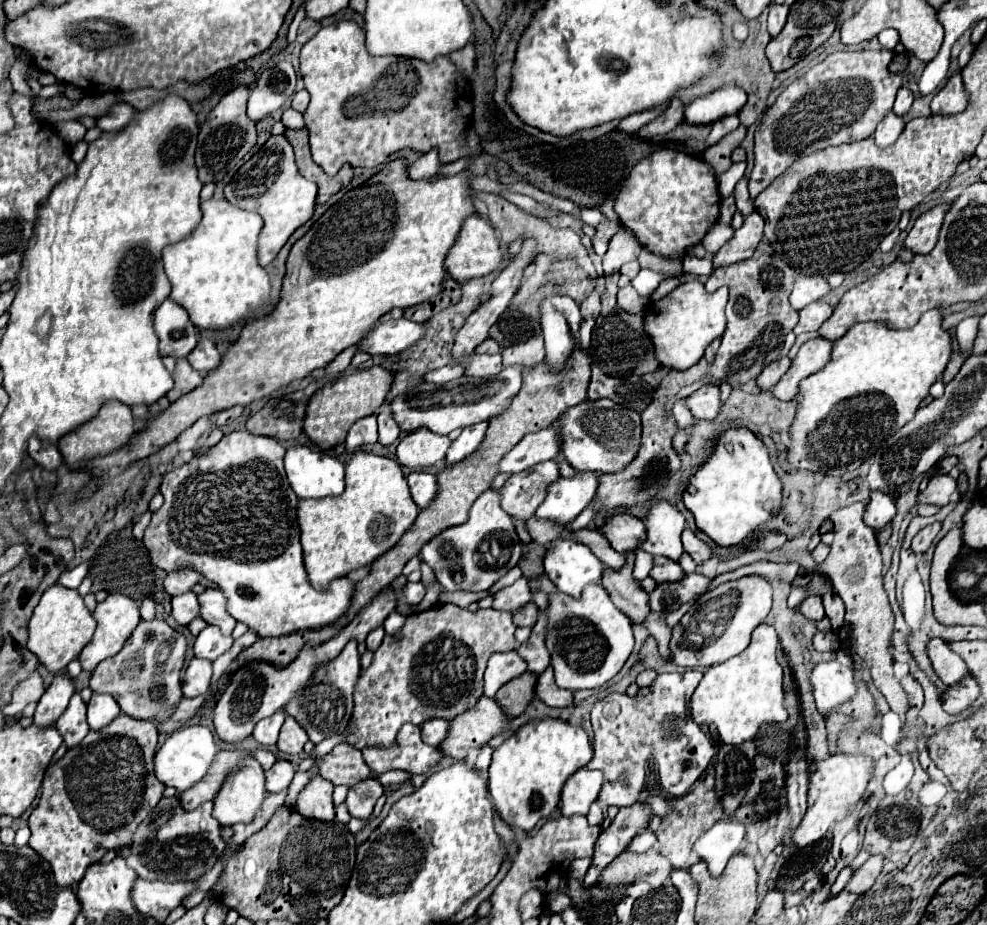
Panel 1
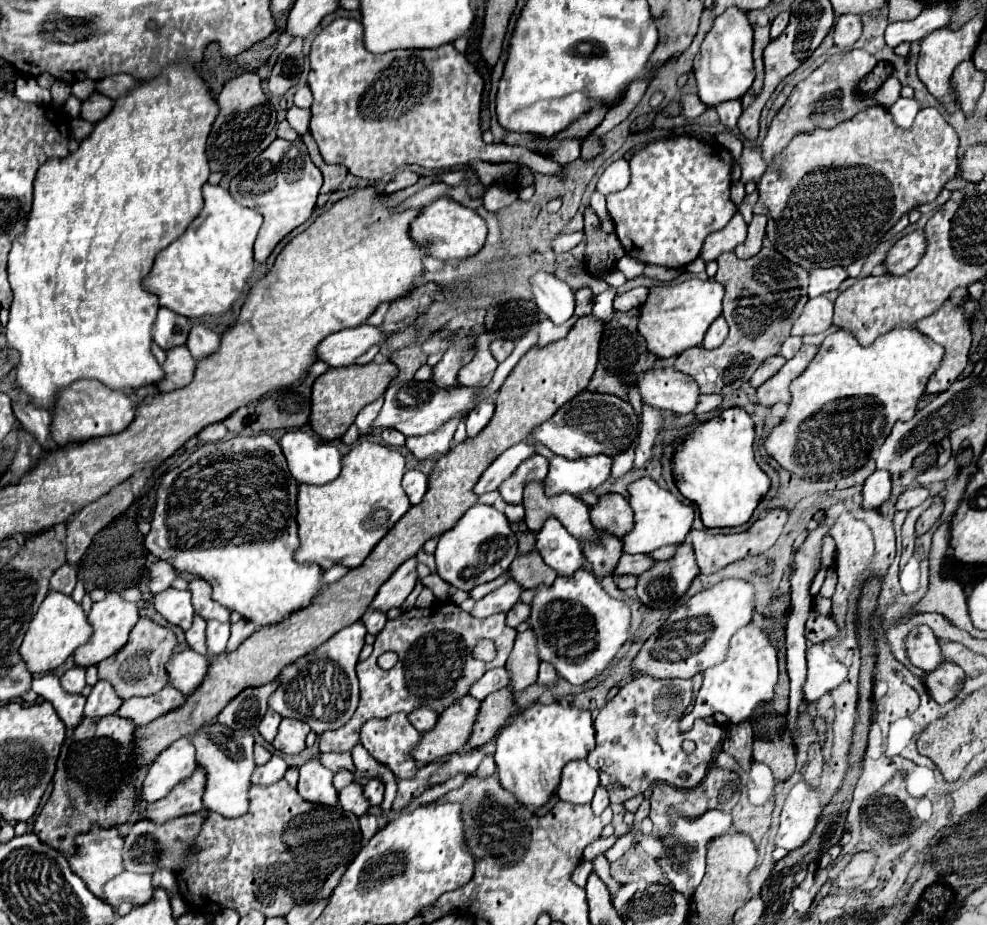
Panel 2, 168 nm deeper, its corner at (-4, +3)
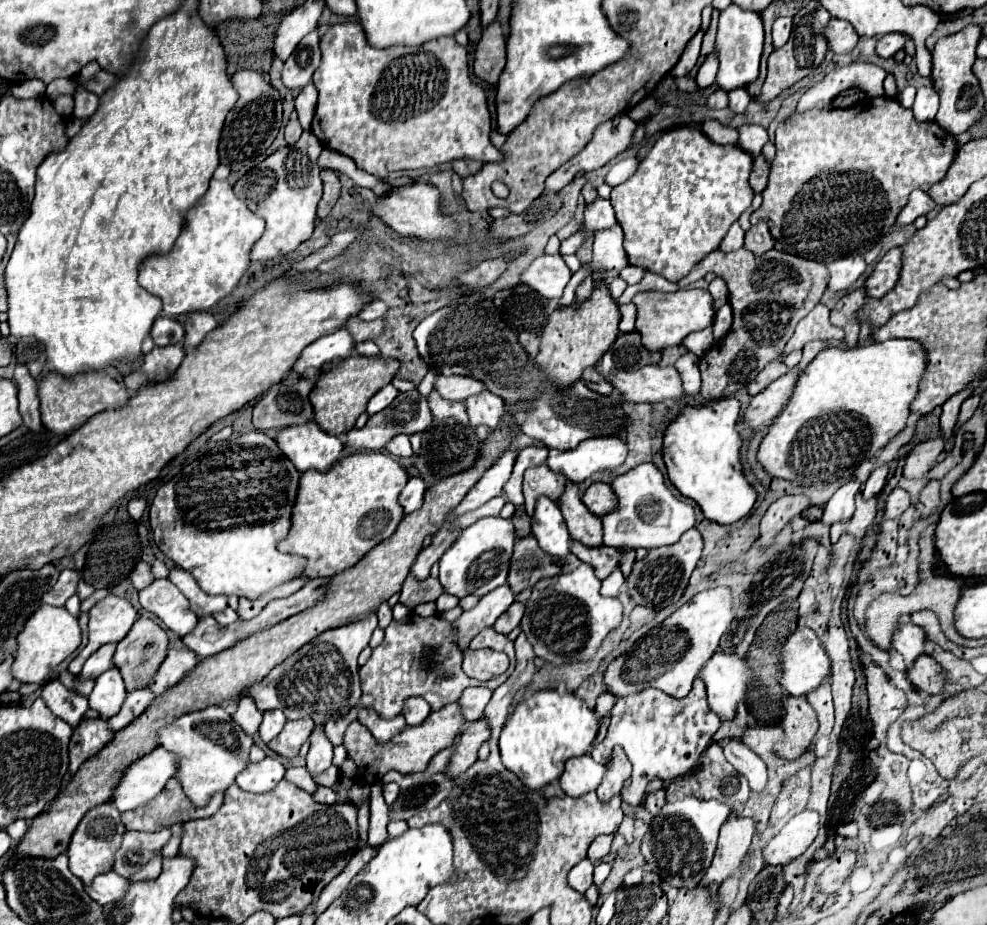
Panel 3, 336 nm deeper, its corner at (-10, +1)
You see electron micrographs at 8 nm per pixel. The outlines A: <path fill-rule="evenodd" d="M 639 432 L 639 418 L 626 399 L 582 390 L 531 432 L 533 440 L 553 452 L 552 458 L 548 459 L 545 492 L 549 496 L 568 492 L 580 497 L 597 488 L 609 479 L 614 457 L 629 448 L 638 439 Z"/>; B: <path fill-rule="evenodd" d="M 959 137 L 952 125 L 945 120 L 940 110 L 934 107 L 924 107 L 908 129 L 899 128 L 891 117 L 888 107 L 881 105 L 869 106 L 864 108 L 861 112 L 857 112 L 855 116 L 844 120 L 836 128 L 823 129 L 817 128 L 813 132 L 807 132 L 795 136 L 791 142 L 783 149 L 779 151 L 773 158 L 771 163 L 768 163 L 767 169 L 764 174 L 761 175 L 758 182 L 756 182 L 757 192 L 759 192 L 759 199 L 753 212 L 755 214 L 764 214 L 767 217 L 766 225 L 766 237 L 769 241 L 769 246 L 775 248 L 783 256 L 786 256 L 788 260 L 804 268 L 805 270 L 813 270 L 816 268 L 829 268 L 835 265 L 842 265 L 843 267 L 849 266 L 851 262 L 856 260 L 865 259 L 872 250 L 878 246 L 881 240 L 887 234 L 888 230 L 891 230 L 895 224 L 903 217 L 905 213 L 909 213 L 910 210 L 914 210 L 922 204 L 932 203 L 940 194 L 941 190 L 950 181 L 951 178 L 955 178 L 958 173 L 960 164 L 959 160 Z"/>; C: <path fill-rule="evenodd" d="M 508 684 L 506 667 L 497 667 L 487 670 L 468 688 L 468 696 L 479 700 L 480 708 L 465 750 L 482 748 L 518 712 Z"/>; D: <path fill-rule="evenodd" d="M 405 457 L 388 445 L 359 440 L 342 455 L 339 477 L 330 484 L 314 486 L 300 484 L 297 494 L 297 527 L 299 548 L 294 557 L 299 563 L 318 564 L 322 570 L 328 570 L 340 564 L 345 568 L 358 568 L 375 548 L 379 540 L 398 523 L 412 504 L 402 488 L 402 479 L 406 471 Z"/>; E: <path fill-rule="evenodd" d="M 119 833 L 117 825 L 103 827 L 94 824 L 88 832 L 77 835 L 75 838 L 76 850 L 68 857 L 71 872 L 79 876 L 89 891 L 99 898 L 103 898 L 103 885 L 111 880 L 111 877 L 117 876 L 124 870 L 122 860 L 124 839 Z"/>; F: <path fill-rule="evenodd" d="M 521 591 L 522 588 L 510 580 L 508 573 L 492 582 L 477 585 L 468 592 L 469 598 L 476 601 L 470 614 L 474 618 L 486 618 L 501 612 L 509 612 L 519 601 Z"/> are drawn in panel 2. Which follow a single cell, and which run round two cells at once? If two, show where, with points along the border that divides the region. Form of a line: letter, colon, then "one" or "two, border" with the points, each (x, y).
A: two, border (553, 455), (557, 454), (573, 458), (579, 455), (602, 452), (613, 457)
B: one
C: two, border (507, 687), (493, 691), (480, 703)
D: one
E: one
F: two, border (509, 580), (504, 581), (476, 601)

